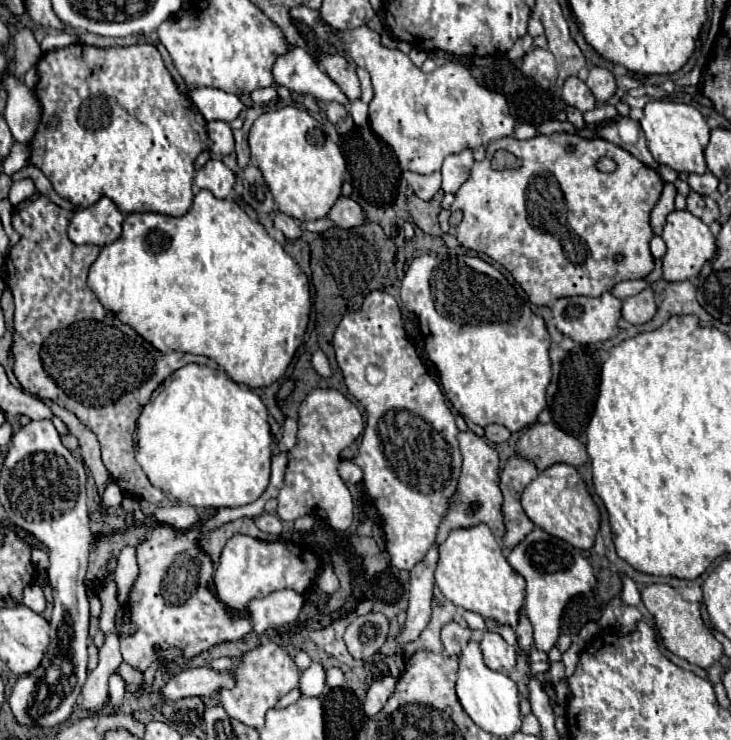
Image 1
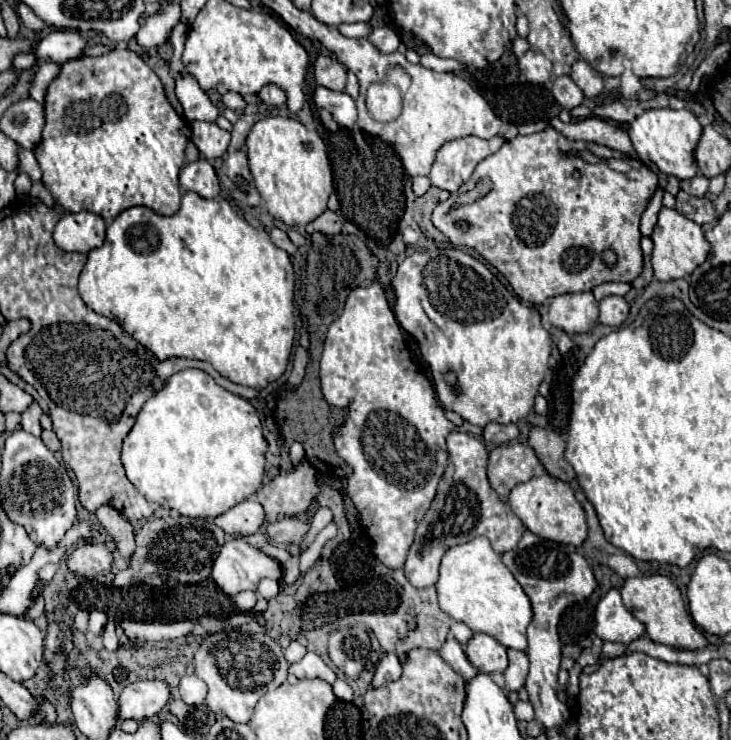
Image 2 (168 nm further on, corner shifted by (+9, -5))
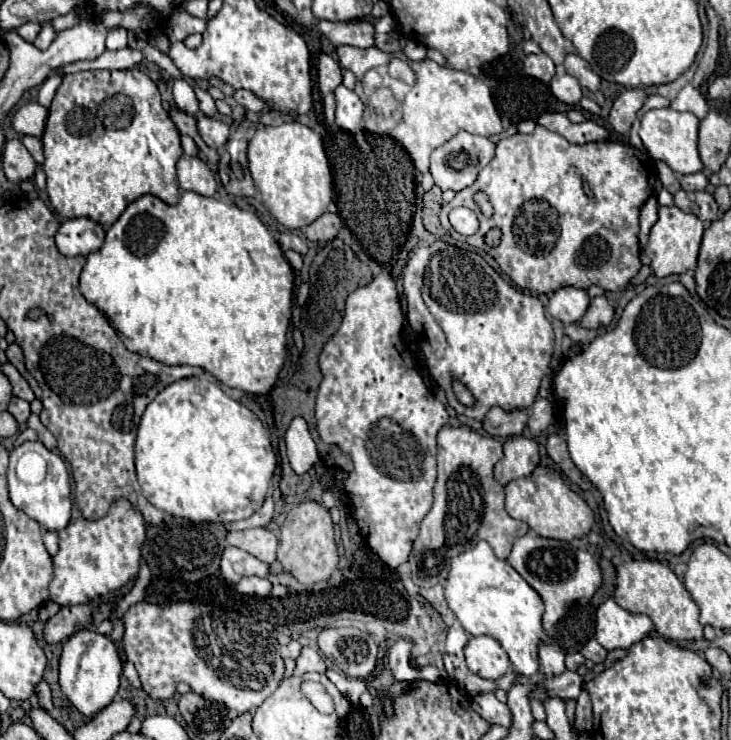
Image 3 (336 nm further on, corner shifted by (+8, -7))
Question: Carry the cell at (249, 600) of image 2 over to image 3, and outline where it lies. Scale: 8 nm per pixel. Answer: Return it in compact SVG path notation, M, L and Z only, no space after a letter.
M245 577L237 583L235 591L239 595L257 595L257 597L267 597L271 593L271 583L269 579L261 579L261 577Z

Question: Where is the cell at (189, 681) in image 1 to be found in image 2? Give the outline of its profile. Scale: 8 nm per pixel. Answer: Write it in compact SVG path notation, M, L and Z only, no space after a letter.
M134 681L122 689L118 699L118 721L152 719L168 703L168 685L164 681Z

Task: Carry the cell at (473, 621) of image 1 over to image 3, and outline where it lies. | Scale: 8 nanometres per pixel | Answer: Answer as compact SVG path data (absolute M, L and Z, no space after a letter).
M453 625L447 633L447 641L445 641L445 653L453 653L453 655L461 655L465 645L467 645L469 637L465 633L465 629L461 625Z

